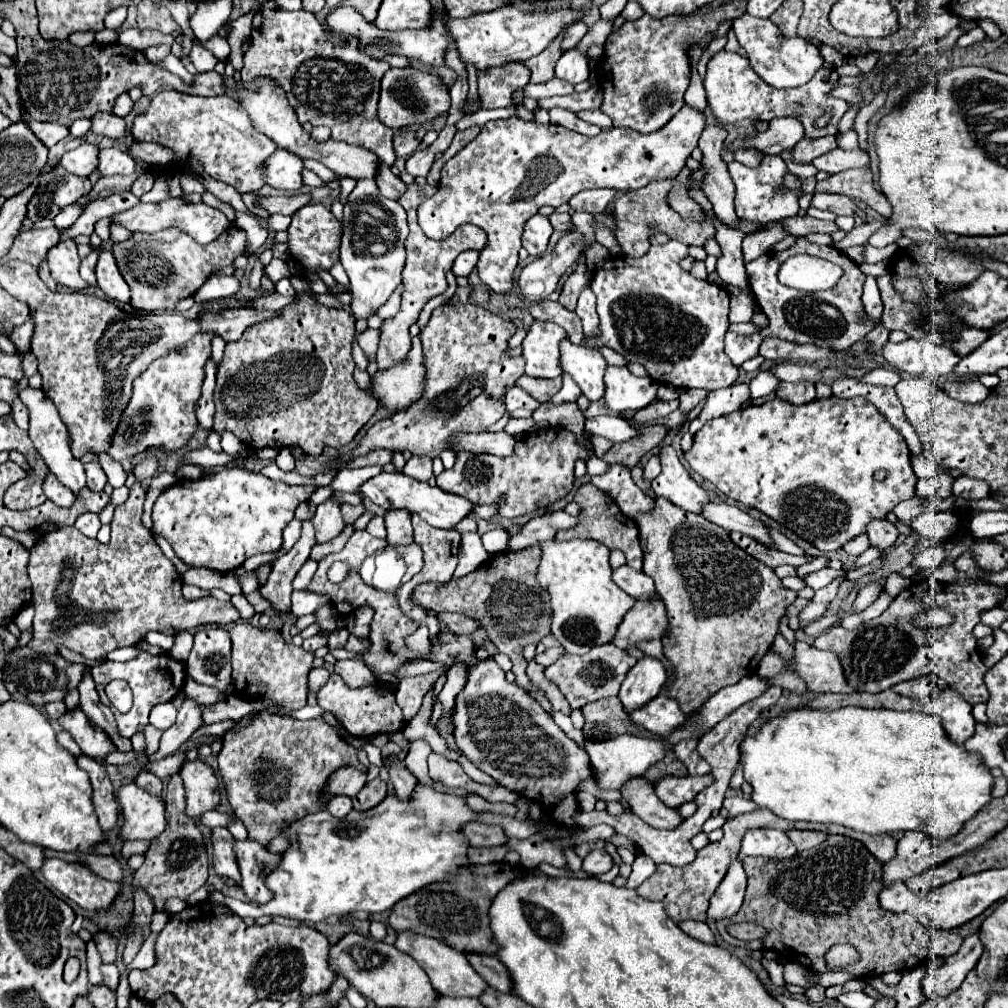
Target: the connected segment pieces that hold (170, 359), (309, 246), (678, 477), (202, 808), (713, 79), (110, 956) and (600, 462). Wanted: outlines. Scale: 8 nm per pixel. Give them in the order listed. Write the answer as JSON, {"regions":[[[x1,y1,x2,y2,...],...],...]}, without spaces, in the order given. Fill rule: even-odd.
{"regions":[[[198,331,188,345,170,349,168,355,152,361,148,369,134,379,132,399,122,411,118,429,114,429,114,439,110,439,110,449,106,451,112,461,122,463,124,459,132,459,150,449,178,451,192,439,198,429,194,405,200,397,204,365,212,355,214,337,216,333]],[[310,203,310,205,298,209,292,215,292,225,288,227,288,235,290,235,288,249,290,249,292,257,298,261,298,265,304,271,314,271,314,273,318,273,318,269,326,269,328,271,338,261,338,253,340,253,340,223,332,215,332,211,326,209,324,205,312,205]],[[670,445,660,449,660,461,662,473,660,479,654,479,654,493,666,497,684,511,702,515,704,505,710,503,708,493,690,477]],[[200,759,186,761,186,765,180,769,180,775,186,787,186,813,192,819,198,819,206,811,212,811,220,805,218,777,208,763]],[[720,51,712,57,712,61,708,63,708,71,706,71,706,79,704,79,704,89,706,89,706,97,708,97,708,105,712,109,712,115,716,117,716,123,720,125,728,125,732,121,740,121,740,119,776,119,776,117,796,117,798,121,802,121,806,137,808,139,816,139,816,137,824,137,824,135,838,135,838,123,842,119,842,115,850,109,850,105,842,99,832,97,832,89,838,87,838,79,840,75,836,73,834,67,822,67,818,69,818,73,802,87,794,87,794,89,772,89,770,85,766,85,758,73,754,73,754,69,750,69,750,63,746,57,742,57,740,53,732,53,732,51],[824,107,832,107,834,117,830,119,828,127,824,129,816,129,812,123,814,119,820,115,820,111]],[[98,933,94,937,94,941,96,941,96,947,98,947,100,955,102,955,102,961,104,963,114,963,114,959,116,959,116,943,118,941,108,933]],[[592,455,588,461,586,461,586,465,588,465,588,475,592,477,592,475,598,475,598,473,604,473,610,465,604,461,604,459,600,459,600,457,596,457,596,455]]]}

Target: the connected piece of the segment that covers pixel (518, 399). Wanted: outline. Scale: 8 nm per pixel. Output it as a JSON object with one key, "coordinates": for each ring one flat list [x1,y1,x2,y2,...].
{"coordinates":[[512,387,512,389,506,393,504,401,506,401,506,409,508,409,508,411,514,411,514,409,536,411,538,405,540,405,534,397,530,397,530,395,528,395,524,389,520,389,520,387]]}

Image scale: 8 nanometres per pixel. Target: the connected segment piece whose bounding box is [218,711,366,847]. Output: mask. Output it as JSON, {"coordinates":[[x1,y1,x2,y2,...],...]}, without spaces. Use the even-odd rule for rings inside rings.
{"coordinates":[[262,711,256,713,250,725,228,731,224,735,222,751,218,755,218,769,224,779,230,805,234,807,236,817,244,823,248,829,248,837,258,841,260,845,268,845,276,835,282,833,284,827,288,827,292,821,302,819,308,813,322,811,322,789,326,779,340,767,358,767,366,769,358,763,356,749,348,745,342,737,338,737,338,731,326,723,322,717,310,719,310,721,296,721,290,717,282,717,278,713]]}

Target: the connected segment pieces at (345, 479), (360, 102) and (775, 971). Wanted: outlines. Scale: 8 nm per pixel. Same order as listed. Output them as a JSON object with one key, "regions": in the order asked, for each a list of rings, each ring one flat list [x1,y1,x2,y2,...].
{"regions":[[[370,465,370,467,364,467,364,469,342,469,338,473,338,477,332,481,330,487,334,489,334,493,340,493,340,491,356,493,366,479,372,479,380,473,382,473,380,465]],[[262,9,254,15,252,45,244,53,242,79,252,81,256,77,268,77,278,83,286,93,290,107,294,107,298,121,328,125,334,141,358,145,370,149,386,165,394,165,396,153,392,147,394,131,378,121,380,79,390,69,386,61,370,59,358,51,358,41,346,37,346,41,334,45,326,41,326,25,316,21,308,11,284,11]],[[762,959,762,965,764,965,764,969,768,971,768,975,770,975,770,981,776,985,776,987,786,987,786,983,784,983,784,979,782,979,782,965,778,965,774,959]]]}

